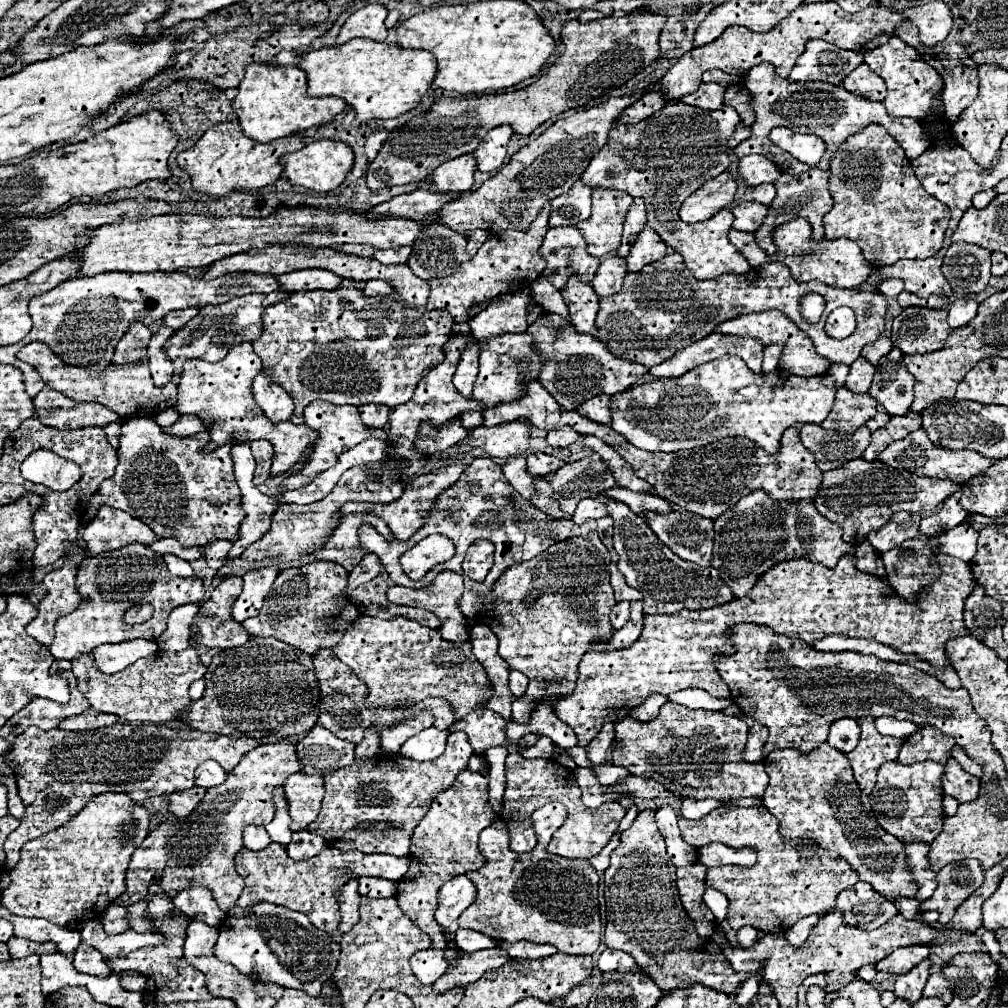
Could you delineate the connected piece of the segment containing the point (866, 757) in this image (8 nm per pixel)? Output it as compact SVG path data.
M872 716L858 718L858 726L860 726L860 742L850 754L846 754L846 758L850 760L858 786L862 788L864 794L870 794L876 784L878 768L884 762L898 758L898 750L904 740L894 736L880 736L880 732L876 732Z

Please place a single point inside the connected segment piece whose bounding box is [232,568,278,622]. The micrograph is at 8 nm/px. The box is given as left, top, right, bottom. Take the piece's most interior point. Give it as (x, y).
(257, 583)

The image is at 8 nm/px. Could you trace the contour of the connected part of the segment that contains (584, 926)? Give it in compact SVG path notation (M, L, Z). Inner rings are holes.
M560 802L538 808L532 814L538 844L532 852L526 852L526 854L516 854L510 850L508 828L502 820L496 820L488 828L482 830L480 852L486 856L486 864L484 864L484 868L480 868L476 872L468 872L468 878L478 888L478 898L460 916L460 928L482 932L496 942L528 940L528 942L536 942L536 944L552 944L560 952L576 954L576 956L594 954L598 950L600 936L602 936L602 922L600 922L600 914L598 914L598 882L600 882L598 872L590 866L588 860L568 860L568 858L546 852L546 846L548 846L552 834L564 824L566 816L568 816L568 810Z

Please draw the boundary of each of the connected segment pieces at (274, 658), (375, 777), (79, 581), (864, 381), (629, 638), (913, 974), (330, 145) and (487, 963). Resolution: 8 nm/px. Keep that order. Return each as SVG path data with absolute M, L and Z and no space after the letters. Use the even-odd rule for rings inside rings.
M250 638L248 644L232 650L220 650L212 656L212 662L204 674L206 690L200 700L192 700L192 708L188 710L188 724L200 732L216 732L232 738L302 738L310 732L310 728L318 720L318 698L320 688L314 678L312 658L298 648L282 644L276 638Z
M452 732L442 756L430 762L416 762L400 754L382 754L374 758L354 758L354 764L324 776L324 806L318 818L308 824L308 832L318 834L328 846L340 852L384 852L392 856L408 856L410 838L430 802L438 792L452 786L458 772L468 766L474 754L466 732Z
M130 544L100 556L86 556L76 574L76 586L82 596L82 604L72 614L56 622L56 638L54 644L48 646L54 658L72 660L92 652L100 644L116 644L128 638L146 638L156 642L166 628L168 614L176 606L200 604L206 594L200 578L182 578L170 574L164 558L144 544ZM138 602L150 602L154 606L154 616L144 624L126 626L122 616Z
M858 358L856 362L850 364L850 374L844 386L850 388L852 392L868 392L872 376L874 376L874 366L868 360Z
M630 602L630 614L632 614L632 618L628 620L628 624L624 624L624 628L616 630L608 640L608 644L612 644L614 648L624 648L624 646L634 644L642 632L642 618L644 618L642 602Z
M924 960L916 968L912 968L908 974L896 978L894 994L898 998L906 1000L908 1004L914 1004L916 1000L922 998L922 990L924 990L924 984L926 984L928 976L930 976L930 962Z
M316 140L298 152L290 152L282 156L284 176L292 184L298 184L316 192L330 192L338 188L348 176L348 172L352 170L352 164L354 164L352 148L346 142L336 142L336 140Z
M500 946L478 950L474 954L462 952L460 960L456 960L456 964L450 966L446 970L446 974L440 976L432 986L434 986L436 992L446 992L446 990L456 988L456 986L468 986L474 980L478 980L484 972L500 968L508 960L510 960L508 952L502 950Z

